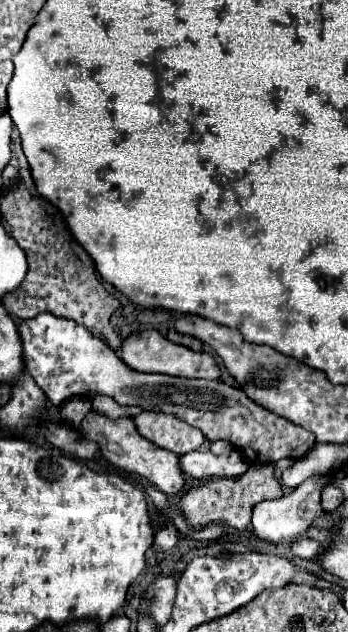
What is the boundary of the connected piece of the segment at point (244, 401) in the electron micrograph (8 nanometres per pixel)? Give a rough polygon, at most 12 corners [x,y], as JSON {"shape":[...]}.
{"shape":[[51,313],[19,335],[51,405],[109,395],[181,417],[249,463],[301,459],[313,433],[223,379],[129,369]]}

